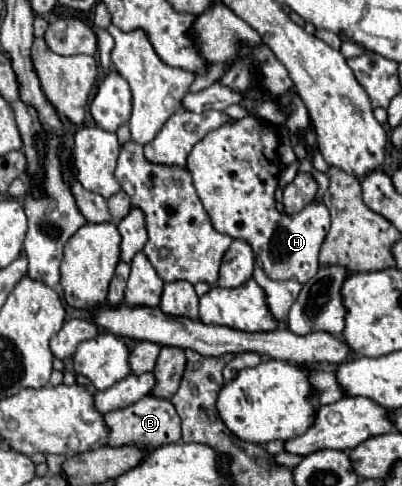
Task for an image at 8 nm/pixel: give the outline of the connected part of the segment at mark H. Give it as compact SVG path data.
M252 114L222 124L220 128L208 132L204 140L200 140L192 152L188 154L188 172L192 174L196 192L204 204L204 210L208 212L214 230L228 234L232 238L244 240L254 250L254 280L256 284L266 292L266 304L272 312L272 316L280 324L288 324L288 310L296 302L302 286L314 278L320 270L318 264L318 252L324 242L324 236L330 228L330 214L324 204L308 204L298 214L282 214L276 210L274 192L278 188L278 174L280 174L280 158L278 158L278 146L280 146L280 134L278 128L272 122L260 120Z

